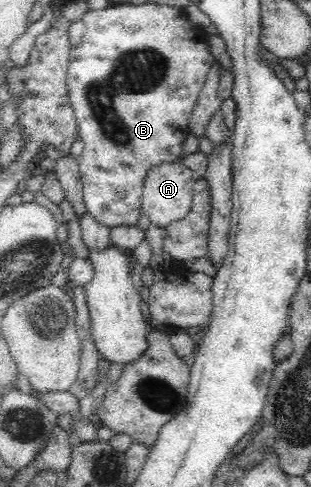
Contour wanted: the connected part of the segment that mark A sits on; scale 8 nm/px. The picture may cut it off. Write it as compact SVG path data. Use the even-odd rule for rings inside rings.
M178 161L154 166L148 172L144 180L141 210L148 216L151 224L166 228L171 222L184 218L190 212L194 201L195 179L192 169Z

